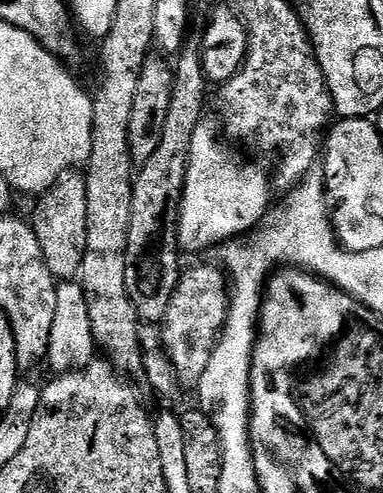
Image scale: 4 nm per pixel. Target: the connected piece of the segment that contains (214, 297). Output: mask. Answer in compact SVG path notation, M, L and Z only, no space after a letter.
M198 265L187 273L185 270L172 295L172 303L161 326L161 344L183 382L194 383L202 378L214 354L214 347L222 336L222 328L226 326L226 317L230 314L230 294L225 288L222 290L214 286L225 281L227 284L227 274L223 270L222 273L214 265Z

